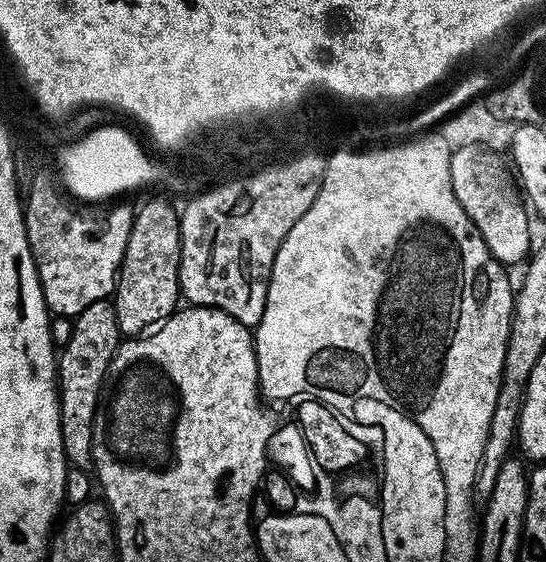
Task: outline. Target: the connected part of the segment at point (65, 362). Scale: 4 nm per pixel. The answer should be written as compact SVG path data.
M105 300L90 304L77 314L72 323L70 344L58 354L56 381L60 391L60 423L62 424L62 448L68 458L69 467L88 470L92 464L94 444L94 420L96 407L102 401L104 380L108 376L108 365L116 349L120 347L122 335L118 328L116 307Z

